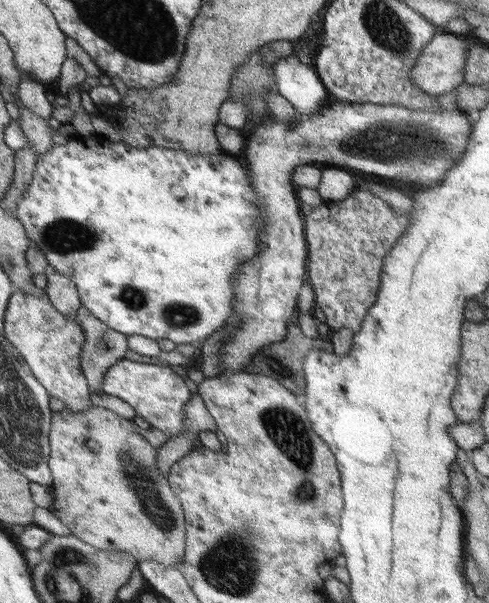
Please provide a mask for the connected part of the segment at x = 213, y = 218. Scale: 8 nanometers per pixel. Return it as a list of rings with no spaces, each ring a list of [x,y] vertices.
[[[102,136],[95,137],[92,141],[70,139],[65,145],[55,144],[52,150],[42,154],[35,164],[30,186],[26,186],[26,190],[18,198],[16,218],[23,222],[30,243],[38,245],[38,251],[48,259],[48,263],[64,277],[72,279],[80,295],[81,306],[88,308],[96,319],[127,336],[170,339],[175,344],[196,344],[199,340],[210,337],[234,318],[235,310],[231,304],[236,298],[236,291],[232,289],[232,278],[236,276],[240,264],[256,256],[260,248],[260,232],[264,228],[264,217],[260,213],[260,207],[256,207],[256,193],[248,169],[237,159],[224,156],[224,153],[192,155],[182,149],[134,149],[129,143],[112,142]]]

